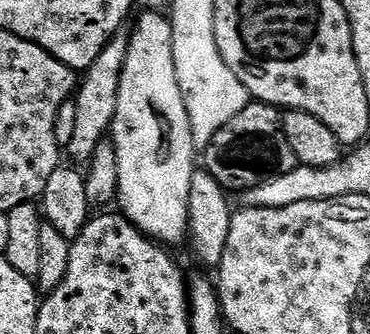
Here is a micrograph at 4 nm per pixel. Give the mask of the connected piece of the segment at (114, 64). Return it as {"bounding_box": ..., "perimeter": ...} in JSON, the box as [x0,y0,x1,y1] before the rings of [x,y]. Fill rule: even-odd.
{"bounding_box":[65,30,131,166],"perimeter":[[[121,30],[97,54],[97,62],[89,66],[82,73],[81,83],[73,97],[77,106],[77,119],[75,129],[73,129],[73,138],[65,146],[65,152],[72,156],[74,163],[79,166],[86,165],[92,158],[100,143],[108,139],[111,131],[111,123],[115,121],[117,114],[117,94],[121,86],[121,74],[125,66],[127,57],[127,47],[131,41],[130,35]]]}

